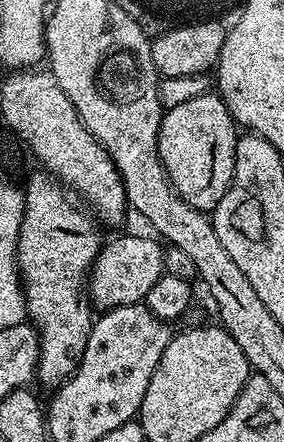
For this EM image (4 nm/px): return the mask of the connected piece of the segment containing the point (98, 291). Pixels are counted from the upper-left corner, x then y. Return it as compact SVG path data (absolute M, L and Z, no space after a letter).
M117 237L102 244L87 278L87 296L98 310L144 302L147 291L159 283L165 273L165 249L160 240L149 237Z

